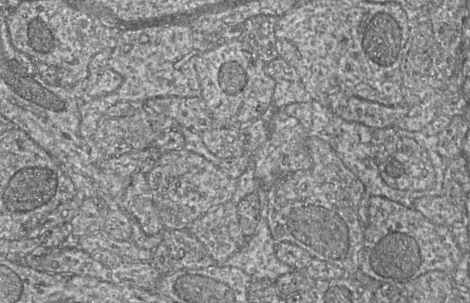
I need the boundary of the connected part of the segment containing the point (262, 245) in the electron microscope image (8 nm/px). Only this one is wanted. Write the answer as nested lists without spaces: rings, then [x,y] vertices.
[[[259,180],[258,194],[262,204],[262,218],[258,232],[254,237],[248,237],[241,247],[241,249],[228,261],[224,263],[217,263],[218,266],[225,266],[236,268],[244,271],[254,281],[269,281],[276,282],[277,280],[298,272],[297,269],[284,264],[278,258],[278,244],[279,242],[273,235],[270,220],[269,220],[269,206],[268,206],[268,184],[262,184]]]

